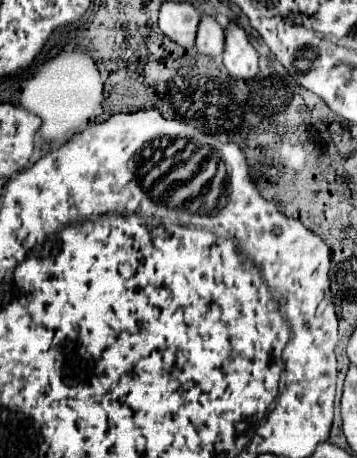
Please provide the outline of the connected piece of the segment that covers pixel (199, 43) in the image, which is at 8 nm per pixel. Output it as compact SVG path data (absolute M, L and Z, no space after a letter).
M202 16L200 26L198 26L198 36L196 36L196 48L204 56L210 58L220 58L224 52L224 28L216 22L214 16Z

